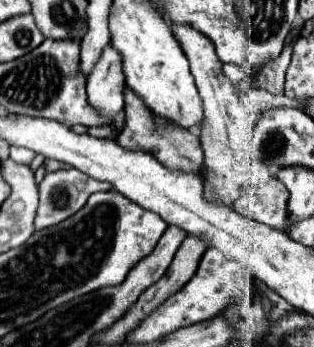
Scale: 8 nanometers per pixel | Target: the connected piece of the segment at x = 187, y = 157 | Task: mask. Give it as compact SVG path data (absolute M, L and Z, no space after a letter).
M125 85L125 127L117 137L117 143L121 143L125 149L141 149L151 155L157 155L161 163L169 169L185 169L197 173L199 165L203 163L203 149L199 143L199 137L179 125L169 123L167 119L155 115L141 97Z

